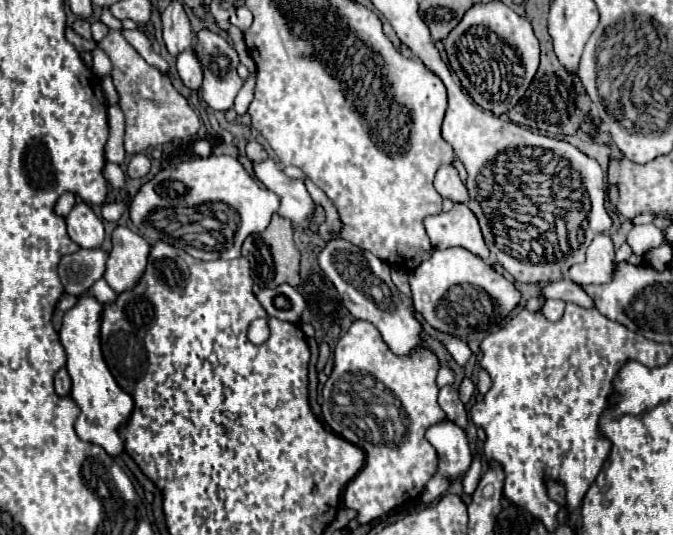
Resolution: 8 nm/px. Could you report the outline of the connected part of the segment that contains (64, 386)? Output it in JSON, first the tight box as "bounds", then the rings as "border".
{"bounds":[55,368,71,396],"border":[[[61,368],[55,374],[55,392],[59,396],[69,396],[69,392],[71,392],[71,378],[69,378],[69,374],[67,374],[65,368]]]}

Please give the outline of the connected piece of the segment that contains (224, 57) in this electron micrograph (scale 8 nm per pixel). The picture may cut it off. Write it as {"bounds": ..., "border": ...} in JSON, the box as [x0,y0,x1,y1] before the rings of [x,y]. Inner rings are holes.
{"bounds":[191,28,243,112],"border":[[[207,28],[197,32],[197,40],[195,40],[195,44],[191,48],[197,54],[197,58],[201,62],[201,68],[203,68],[203,84],[201,84],[201,90],[205,92],[203,100],[213,110],[221,110],[221,112],[229,110],[233,106],[233,100],[235,100],[237,92],[243,86],[243,80],[237,76],[237,66],[239,66],[237,50],[233,48],[233,44],[229,44],[227,38],[223,38],[217,32],[211,32]]]}

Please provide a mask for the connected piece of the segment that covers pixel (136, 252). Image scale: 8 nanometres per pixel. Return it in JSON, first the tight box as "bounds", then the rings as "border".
{"bounds":[103,226,151,292],"border":[[[117,226],[113,230],[111,244],[113,246],[103,278],[115,292],[123,292],[143,274],[151,244],[125,226]]]}

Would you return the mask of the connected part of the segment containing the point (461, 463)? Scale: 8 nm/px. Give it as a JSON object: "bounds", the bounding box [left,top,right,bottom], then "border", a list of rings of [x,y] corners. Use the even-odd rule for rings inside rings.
{"bounds":[421,418,471,504],"border":[[[449,418],[433,424],[427,430],[425,438],[433,444],[439,456],[439,472],[427,482],[421,494],[421,502],[431,504],[447,490],[451,480],[459,478],[469,468],[471,448],[467,434]]]}

